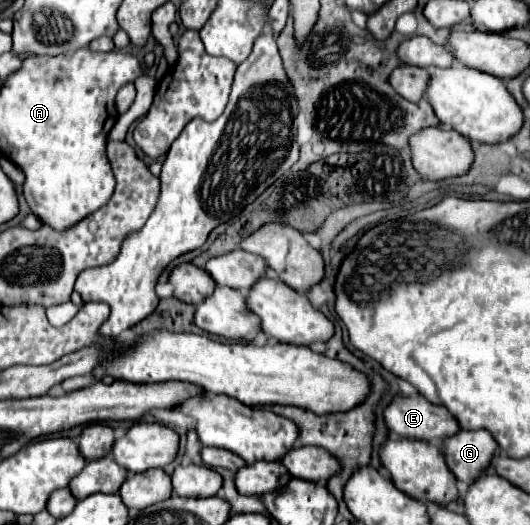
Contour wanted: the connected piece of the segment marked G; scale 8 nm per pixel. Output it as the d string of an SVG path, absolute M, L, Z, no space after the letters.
M484 429L460 431L458 435L444 441L444 457L450 471L468 487L478 475L482 475L482 471L490 469L496 451L496 439Z

